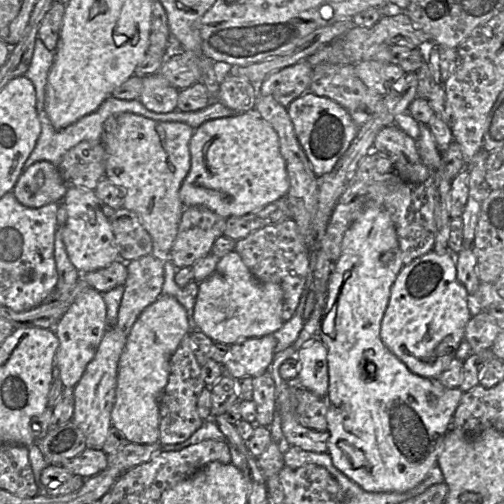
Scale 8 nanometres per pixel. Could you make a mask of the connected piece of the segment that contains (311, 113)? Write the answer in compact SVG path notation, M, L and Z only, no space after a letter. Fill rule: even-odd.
M306 92L289 104L287 112L316 177L331 172L358 134L359 127L348 111L329 98Z

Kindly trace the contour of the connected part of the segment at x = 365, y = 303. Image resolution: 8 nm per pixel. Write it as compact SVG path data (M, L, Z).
M383 206L364 209L344 234L340 256L333 265L328 287L325 290L327 302L321 317L320 328L318 328L318 338L324 343L328 351L329 387L326 415L327 431L330 435L327 443L328 453L333 465L338 470L368 492L404 492L414 488L425 479L430 469L437 464L445 435L452 425L454 413L464 394L459 388L449 389L442 386L436 379L429 379L412 373L399 358L387 349L380 338L381 322L389 302L391 287L403 267L395 226L389 212Z

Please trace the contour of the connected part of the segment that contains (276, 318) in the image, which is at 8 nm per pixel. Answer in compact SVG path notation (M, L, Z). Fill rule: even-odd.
M231 251L219 259L213 274L200 282L194 306L194 321L198 330L214 342L234 345L280 330L284 324L283 300L283 290L279 284L259 281L240 255Z

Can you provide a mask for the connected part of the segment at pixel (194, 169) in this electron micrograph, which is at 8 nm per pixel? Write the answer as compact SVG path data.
M255 110L203 123L193 133L189 152L190 170L179 190L180 200L185 208L202 206L226 219L233 216L240 217L262 209L285 197L288 192L289 180L286 163L280 152L278 135Z

